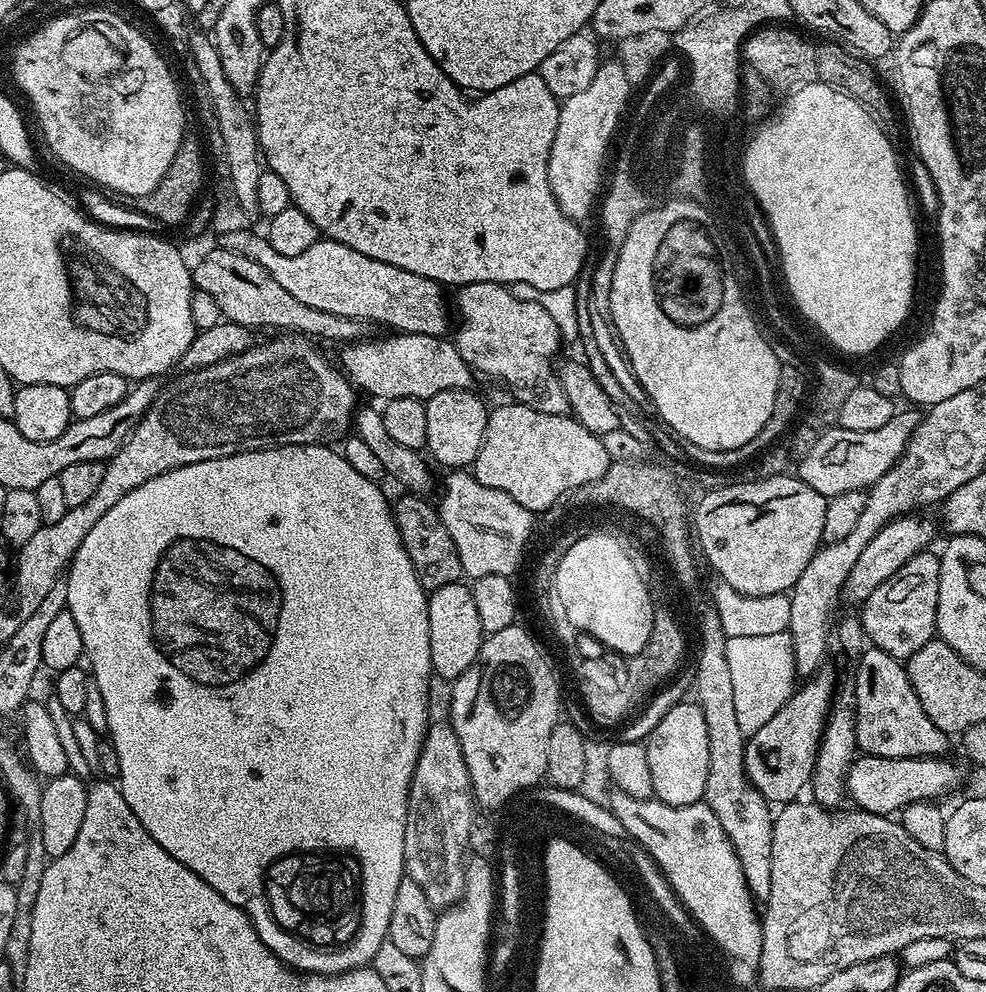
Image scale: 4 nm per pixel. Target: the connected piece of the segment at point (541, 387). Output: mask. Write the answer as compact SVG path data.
M474 282L463 285L454 300L454 312L460 315L460 325L456 328L454 343L458 354L466 358L473 373L489 376L500 384L505 384L512 391L513 401L530 406L542 414L569 415L566 394L562 390L562 382L558 371L558 359L562 337L558 326L554 326L554 318L538 306L538 302L526 302L512 296L511 291L503 284L494 282Z

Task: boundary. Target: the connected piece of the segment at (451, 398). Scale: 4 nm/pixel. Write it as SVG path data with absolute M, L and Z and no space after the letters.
M467 388L442 390L442 394L434 394L434 398L426 401L426 452L433 461L445 464L445 469L464 470L476 463L490 408L474 393Z

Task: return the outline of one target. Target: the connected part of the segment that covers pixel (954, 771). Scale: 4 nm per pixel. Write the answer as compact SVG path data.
M857 755L853 760L844 790L849 801L857 809L874 815L891 817L907 804L919 800L939 801L948 796L964 780L964 772L949 758L938 756L911 756L910 758L886 758L885 756Z

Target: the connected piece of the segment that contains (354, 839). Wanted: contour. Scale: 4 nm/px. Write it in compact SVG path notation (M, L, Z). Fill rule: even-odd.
M278 444L274 448L255 448L253 452L239 452L223 456L217 460L203 460L194 462L190 466L182 466L170 470L166 474L158 474L150 478L150 482L142 482L138 490L130 490L102 518L98 518L98 523L94 525L94 530L82 538L82 546L78 546L76 557L66 569L66 579L68 589L66 598L68 599L67 611L74 614L74 623L82 633L82 646L84 647L84 656L86 657L87 667L90 669L90 676L102 690L102 702L106 702L106 722L108 723L107 735L112 736L112 744L116 747L116 757L114 763L119 768L118 787L122 798L126 798L126 806L134 810L138 822L146 826L150 838L170 854L182 866L194 870L198 878L202 878L226 902L244 909L244 913L250 918L258 938L262 942L271 945L274 940L274 933L268 916L262 912L263 896L260 896L260 872L264 869L264 864L276 856L276 852L288 852L288 848L312 848L312 844L329 844L338 846L347 852L353 852L356 860L364 860L364 892L368 892L368 901L364 903L364 928L360 931L360 940L352 944L344 952L335 952L335 954L325 954L325 952L312 952L306 950L306 946L291 945L290 951L296 961L294 967L296 971L305 974L315 974L318 976L339 976L341 972L349 972L352 968L362 968L373 963L378 948L382 946L384 940L388 938L388 927L390 926L390 914L394 911L394 897L398 891L398 882L406 878L404 870L404 843L406 842L406 806L408 805L408 787L414 774L414 766L418 762L420 748L424 745L424 734L430 727L428 720L428 683L434 680L432 663L430 662L430 622L428 621L428 597L429 593L424 591L423 586L418 582L418 574L406 554L406 546L398 534L396 519L392 516L393 505L390 500L384 497L384 492L379 487L377 481L370 478L362 478L350 462L339 451L335 452L335 447L326 444Z

